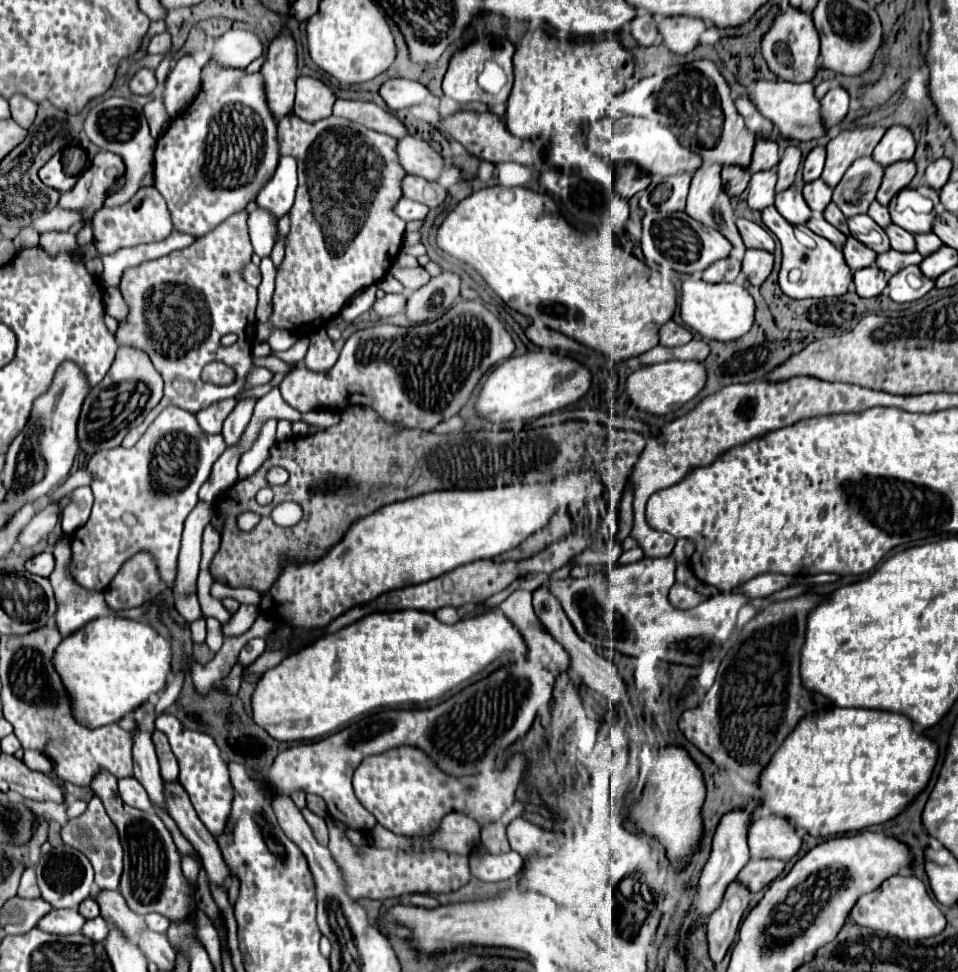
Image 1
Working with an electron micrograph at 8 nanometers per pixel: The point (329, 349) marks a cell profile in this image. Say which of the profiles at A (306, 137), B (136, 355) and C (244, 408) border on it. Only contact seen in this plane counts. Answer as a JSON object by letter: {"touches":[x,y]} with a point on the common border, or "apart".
{"A":{"touches":[316,330]},"B":"apart","C":"apart"}

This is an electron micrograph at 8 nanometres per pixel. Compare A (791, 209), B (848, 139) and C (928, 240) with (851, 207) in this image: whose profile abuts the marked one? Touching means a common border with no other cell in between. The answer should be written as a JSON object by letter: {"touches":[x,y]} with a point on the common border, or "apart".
{"A":"apart","B":{"touches":[850,166]},"C":"apart"}

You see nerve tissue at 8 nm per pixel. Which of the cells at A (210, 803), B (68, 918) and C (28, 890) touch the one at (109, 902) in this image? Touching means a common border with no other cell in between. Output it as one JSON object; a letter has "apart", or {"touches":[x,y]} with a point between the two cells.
{"A":"apart","B":"apart","C":"apart"}

